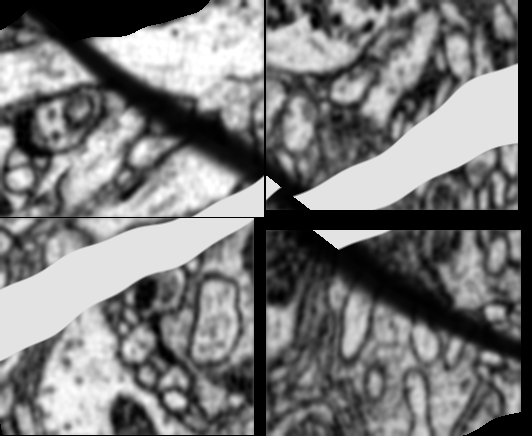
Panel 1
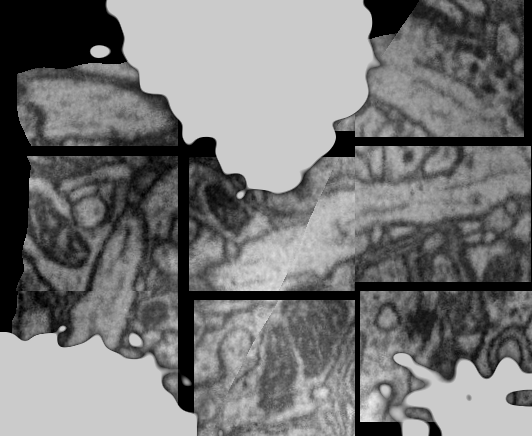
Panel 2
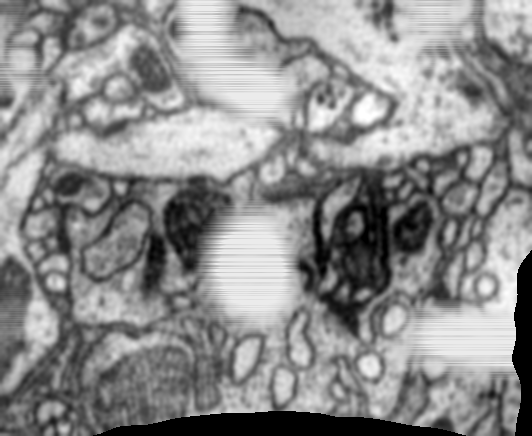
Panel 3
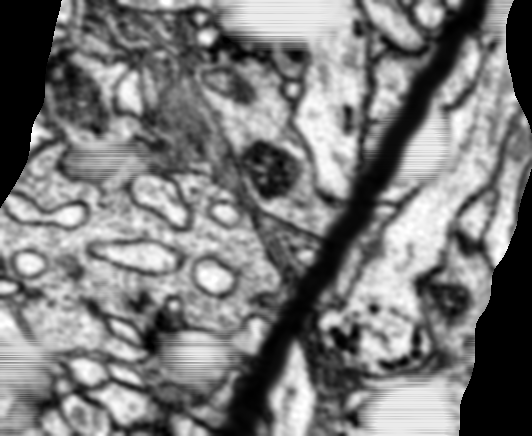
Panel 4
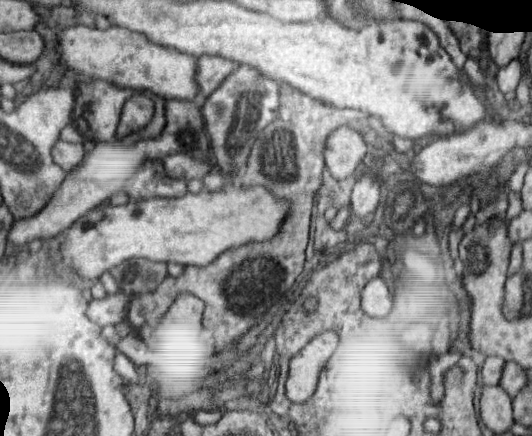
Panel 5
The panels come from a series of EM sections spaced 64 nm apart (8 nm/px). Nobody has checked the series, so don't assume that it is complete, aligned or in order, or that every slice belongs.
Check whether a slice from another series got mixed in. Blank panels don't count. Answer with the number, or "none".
none

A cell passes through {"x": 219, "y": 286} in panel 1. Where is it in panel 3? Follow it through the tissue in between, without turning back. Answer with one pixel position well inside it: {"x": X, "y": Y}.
{"x": 123, "y": 240}

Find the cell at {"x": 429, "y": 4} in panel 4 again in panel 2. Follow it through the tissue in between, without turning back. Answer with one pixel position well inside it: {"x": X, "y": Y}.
{"x": 90, "y": 213}

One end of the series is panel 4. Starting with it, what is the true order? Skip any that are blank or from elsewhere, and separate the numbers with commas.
4, 5, 1, 3, 2

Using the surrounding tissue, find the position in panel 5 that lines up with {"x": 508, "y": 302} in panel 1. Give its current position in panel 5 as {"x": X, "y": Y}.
{"x": 510, "y": 361}

